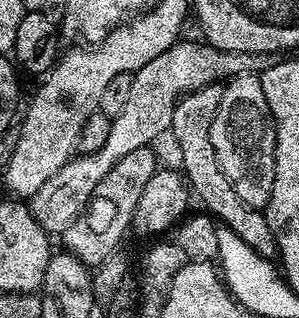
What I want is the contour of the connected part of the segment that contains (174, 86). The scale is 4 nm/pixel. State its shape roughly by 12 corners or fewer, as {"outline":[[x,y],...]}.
{"outline":[[178,42],[132,73],[97,152],[30,197],[62,234],[130,150],[171,129],[181,96],[265,72],[268,54]]}

